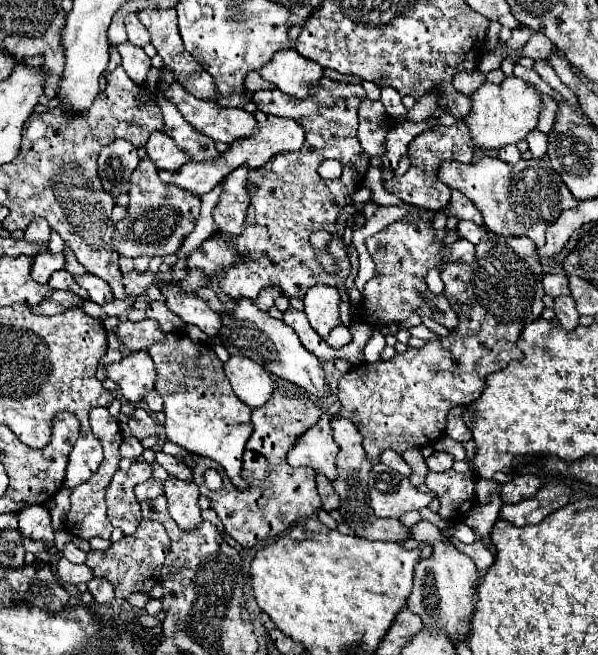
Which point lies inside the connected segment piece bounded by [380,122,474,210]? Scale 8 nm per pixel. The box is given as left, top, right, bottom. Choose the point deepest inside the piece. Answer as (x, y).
(420, 186)

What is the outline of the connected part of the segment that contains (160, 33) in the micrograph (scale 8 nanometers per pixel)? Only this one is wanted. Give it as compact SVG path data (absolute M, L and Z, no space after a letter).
M148 8L148 10L140 10L136 12L140 22L148 28L150 36L152 36L152 44L156 46L158 50L158 56L164 60L164 66L168 66L174 74L176 74L176 80L196 98L206 98L206 100L216 100L224 106L244 106L248 102L248 94L246 96L230 96L230 98L220 98L218 92L216 92L216 84L212 80L212 76L192 58L192 54L184 48L182 44L182 38L180 38L180 32L178 32L178 20L176 20L176 10L174 8Z

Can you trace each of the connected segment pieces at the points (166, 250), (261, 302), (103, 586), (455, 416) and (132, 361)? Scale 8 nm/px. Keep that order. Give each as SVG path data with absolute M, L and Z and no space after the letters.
M140 160L138 168L132 172L132 188L128 192L130 204L124 220L116 224L114 248L120 256L138 258L138 256L164 256L176 252L184 238L194 230L200 216L200 198L180 192L180 188L168 188L168 184L158 180L158 170L152 160Z
M268 288L262 290L260 296L254 300L254 304L258 304L260 310L268 310L270 306L274 306L274 300L276 300L278 296L282 296L282 294L266 294L266 292L268 292Z
M92 578L88 582L88 590L94 596L94 600L100 604L114 600L114 586L112 586L112 582L108 582L104 578Z
M462 406L452 408L448 412L448 418L446 418L446 434L452 440L460 442L460 444L466 444L468 440L472 440L472 434L470 434L470 430L466 428L466 424L462 420Z
M132 352L124 356L120 362L108 364L104 368L106 378L118 384L120 392L124 392L126 402L136 404L144 398L146 392L154 388L156 382L156 366L148 352Z

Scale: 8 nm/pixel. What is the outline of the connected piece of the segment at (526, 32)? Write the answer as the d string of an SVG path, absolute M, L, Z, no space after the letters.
M518 26L516 30L512 30L512 38L508 40L508 46L510 48L522 48L528 40L530 40L530 36L534 34L534 30L532 28L528 28L528 26Z

